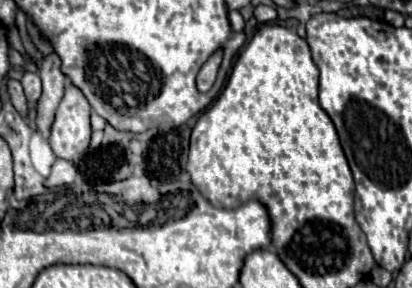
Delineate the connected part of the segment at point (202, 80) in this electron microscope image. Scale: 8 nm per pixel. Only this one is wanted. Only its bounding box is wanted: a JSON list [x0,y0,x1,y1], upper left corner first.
[198,50,222,92]

